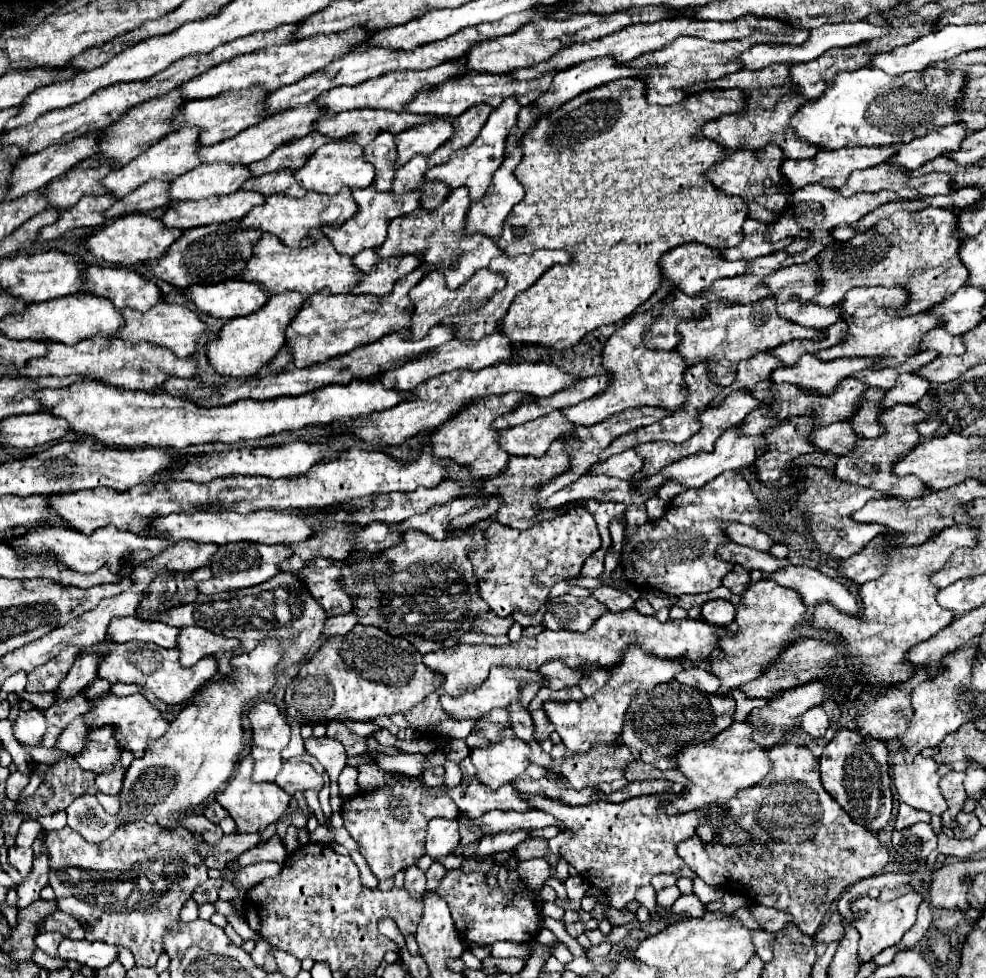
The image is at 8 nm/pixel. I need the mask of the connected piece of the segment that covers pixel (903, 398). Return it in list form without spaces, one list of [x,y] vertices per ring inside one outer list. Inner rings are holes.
[[[904,373],[900,377],[900,381],[892,389],[886,391],[884,409],[890,409],[898,403],[916,405],[930,389],[932,389],[930,381],[926,381],[926,379],[922,379],[920,375],[914,375],[914,373]]]

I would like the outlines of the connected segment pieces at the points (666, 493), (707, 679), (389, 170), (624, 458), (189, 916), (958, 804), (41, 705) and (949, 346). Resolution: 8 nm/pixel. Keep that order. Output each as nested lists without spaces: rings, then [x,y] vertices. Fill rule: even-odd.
[[[668,481],[668,483],[658,491],[658,497],[660,497],[662,501],[666,501],[666,503],[668,503],[668,499],[672,499],[672,497],[676,497],[676,495],[684,493],[684,491],[686,491],[686,487],[684,487],[684,485],[680,485],[678,481]]]
[[[688,667],[688,669],[684,669],[682,673],[678,673],[674,679],[678,679],[678,681],[684,683],[684,685],[702,689],[702,691],[706,691],[706,693],[718,693],[720,679],[718,679],[716,675],[712,677],[712,673],[708,673],[706,669],[702,669],[702,667]],[[682,673],[686,673],[686,675],[684,675],[684,681],[682,681]]]
[[[380,133],[370,145],[366,145],[366,157],[376,165],[376,181],[374,185],[380,191],[392,189],[394,173],[396,173],[396,147],[392,133]]]
[[[628,449],[628,451],[624,451],[624,453],[612,455],[610,459],[602,461],[602,463],[596,463],[596,469],[592,469],[592,475],[604,473],[604,475],[628,479],[632,473],[640,471],[642,465],[644,465],[644,457],[638,455],[636,449]]]
[[[186,901],[182,911],[180,911],[180,919],[184,922],[190,922],[198,918],[198,903],[196,901]]]
[[[950,771],[940,781],[940,789],[942,789],[944,797],[948,797],[948,809],[942,815],[942,821],[946,827],[956,825],[956,815],[962,811],[962,807],[968,799],[968,795],[964,791],[964,777],[966,777],[964,771]]]
[[[23,691],[20,693],[22,700],[27,700],[31,702],[36,709],[40,711],[46,711],[49,707],[51,707],[53,701],[56,700],[57,695],[49,692],[49,693],[28,693]]]
[[[936,327],[928,333],[928,337],[924,337],[924,349],[936,349],[940,357],[948,357],[948,355],[964,355],[966,345],[960,335],[952,335],[946,329]]]

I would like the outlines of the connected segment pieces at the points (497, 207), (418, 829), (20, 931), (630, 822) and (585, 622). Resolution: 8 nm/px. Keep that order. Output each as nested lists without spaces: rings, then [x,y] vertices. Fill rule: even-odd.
[[[528,127],[526,131],[520,131],[516,135],[510,135],[508,137],[508,145],[506,145],[506,157],[502,161],[502,165],[494,171],[494,177],[492,177],[492,183],[488,187],[488,191],[484,193],[484,197],[480,201],[474,201],[470,205],[470,211],[468,211],[468,219],[466,219],[466,229],[468,233],[484,233],[484,235],[490,235],[490,237],[498,237],[502,233],[502,225],[504,225],[504,219],[506,215],[510,213],[510,209],[522,201],[524,197],[524,187],[522,183],[516,179],[514,171],[518,167],[518,163],[522,161],[522,139],[530,133],[532,127]]]
[[[396,773],[396,783],[384,785],[372,793],[358,793],[342,803],[342,817],[348,833],[358,841],[364,859],[378,879],[394,877],[398,871],[416,863],[424,855],[426,823],[434,817],[458,819],[456,803],[448,793],[432,795],[430,787],[418,777]]]
[[[38,899],[32,905],[24,907],[18,911],[18,923],[16,927],[10,927],[12,931],[12,941],[2,945],[2,951],[12,953],[12,957],[16,957],[18,961],[30,961],[34,951],[36,951],[36,943],[34,939],[40,935],[38,925],[52,915],[54,911],[58,911],[58,901],[52,899]]]
[[[520,793],[520,795],[528,799],[536,809],[552,813],[556,819],[562,821],[566,829],[574,833],[572,841],[562,847],[562,857],[576,867],[578,875],[582,875],[590,887],[596,887],[604,895],[608,895],[610,905],[614,909],[626,909],[626,905],[634,901],[636,891],[648,885],[650,879],[658,873],[690,877],[690,879],[696,877],[696,873],[688,869],[688,865],[678,857],[676,845],[694,837],[696,827],[704,821],[704,817],[712,825],[716,841],[720,841],[722,845],[742,847],[742,845],[748,845],[752,839],[752,833],[746,833],[744,829],[740,829],[734,817],[730,817],[724,809],[720,809],[720,805],[704,807],[700,811],[690,811],[690,813],[668,815],[666,807],[676,797],[682,797],[684,793],[644,795],[624,803],[598,801],[598,803],[580,805],[580,807],[570,807],[540,795],[526,795],[526,793]]]
[[[560,595],[546,603],[546,613],[542,625],[552,631],[568,629],[586,633],[598,617],[608,613],[606,605],[596,601],[594,597],[574,597]]]

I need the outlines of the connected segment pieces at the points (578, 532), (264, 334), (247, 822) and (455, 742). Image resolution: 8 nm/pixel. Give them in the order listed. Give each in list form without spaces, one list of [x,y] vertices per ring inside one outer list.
[[[572,507],[570,511],[556,515],[552,521],[544,521],[524,531],[492,523],[486,533],[488,547],[472,549],[470,557],[476,569],[480,595],[500,617],[512,611],[536,613],[548,599],[552,587],[558,581],[578,577],[586,557],[596,553],[602,545],[596,521],[584,507]]]
[[[290,291],[290,293],[280,293],[272,295],[268,303],[258,309],[256,313],[244,315],[244,317],[234,317],[230,319],[218,337],[214,337],[208,343],[208,359],[210,365],[220,373],[220,375],[232,375],[232,377],[248,377],[258,373],[268,361],[272,361],[278,351],[286,343],[286,327],[292,323],[300,307],[304,305],[304,295]]]
[[[248,755],[244,757],[236,771],[234,771],[234,777],[228,779],[226,787],[222,793],[216,795],[216,801],[228,811],[228,815],[236,821],[236,827],[238,827],[238,833],[252,833],[252,831],[264,831],[270,823],[278,821],[282,817],[282,813],[286,811],[288,807],[288,801],[293,796],[288,795],[284,789],[280,789],[276,783],[268,785],[268,783],[254,783],[250,777],[252,777],[252,769],[254,769],[254,759]]]
[[[463,738],[452,739],[452,745],[450,745],[450,749],[448,749],[448,759],[452,761],[462,761],[464,757],[468,757],[470,755],[470,749],[468,749],[468,745],[466,745],[466,741]]]

